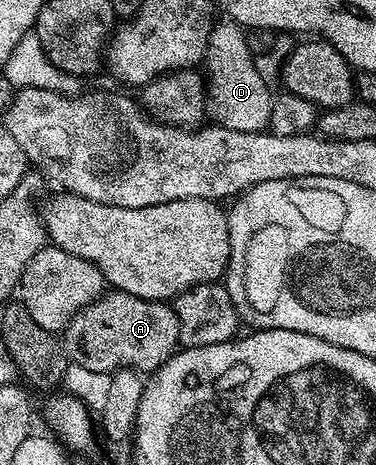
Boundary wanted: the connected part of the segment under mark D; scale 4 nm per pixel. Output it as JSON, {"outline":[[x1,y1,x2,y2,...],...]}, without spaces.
{"outline":[[229,19,217,22,206,48,206,114,213,123,226,130,259,133,269,128,273,92,269,82,256,70,254,51,250,49,247,30]]}

